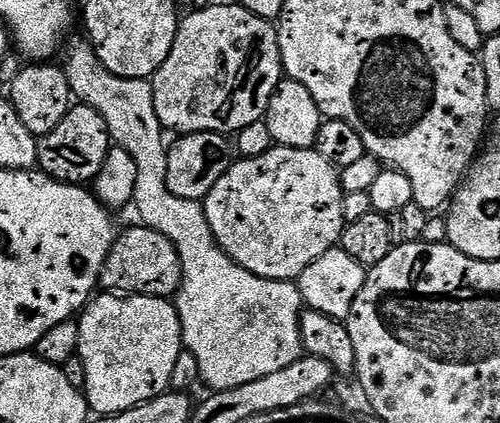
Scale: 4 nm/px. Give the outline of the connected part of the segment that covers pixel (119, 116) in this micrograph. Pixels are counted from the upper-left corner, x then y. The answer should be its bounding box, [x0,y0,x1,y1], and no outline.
[62,40,305,391]

